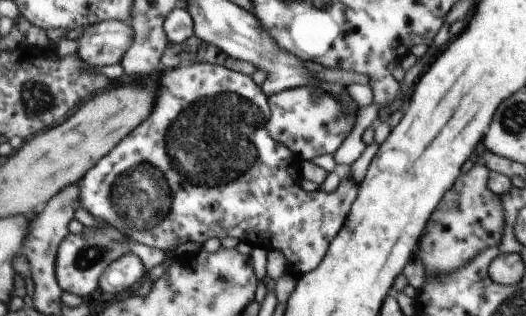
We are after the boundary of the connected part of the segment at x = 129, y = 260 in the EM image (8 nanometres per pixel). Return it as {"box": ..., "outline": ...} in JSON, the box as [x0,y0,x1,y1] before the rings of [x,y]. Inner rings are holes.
{"box":[100,253,145,294],"outline":[[[127,253],[104,271],[100,279],[100,288],[112,294],[121,293],[133,287],[137,281],[141,281],[145,270],[143,261],[137,255]]]}

